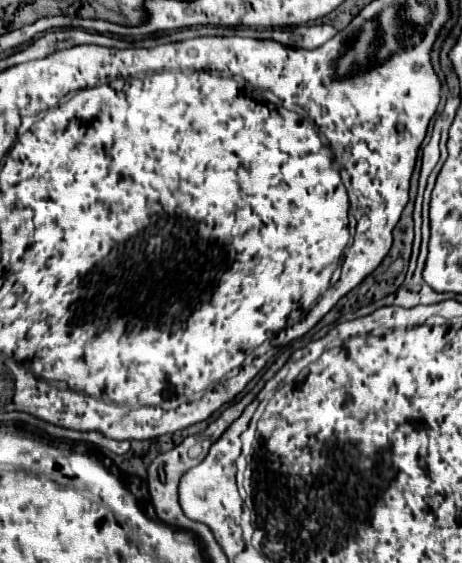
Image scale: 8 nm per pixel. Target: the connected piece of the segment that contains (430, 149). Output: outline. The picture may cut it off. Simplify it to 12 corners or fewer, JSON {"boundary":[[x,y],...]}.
{"boundary":[[434,131],[430,143],[424,147],[420,185],[440,159],[440,133]]}

